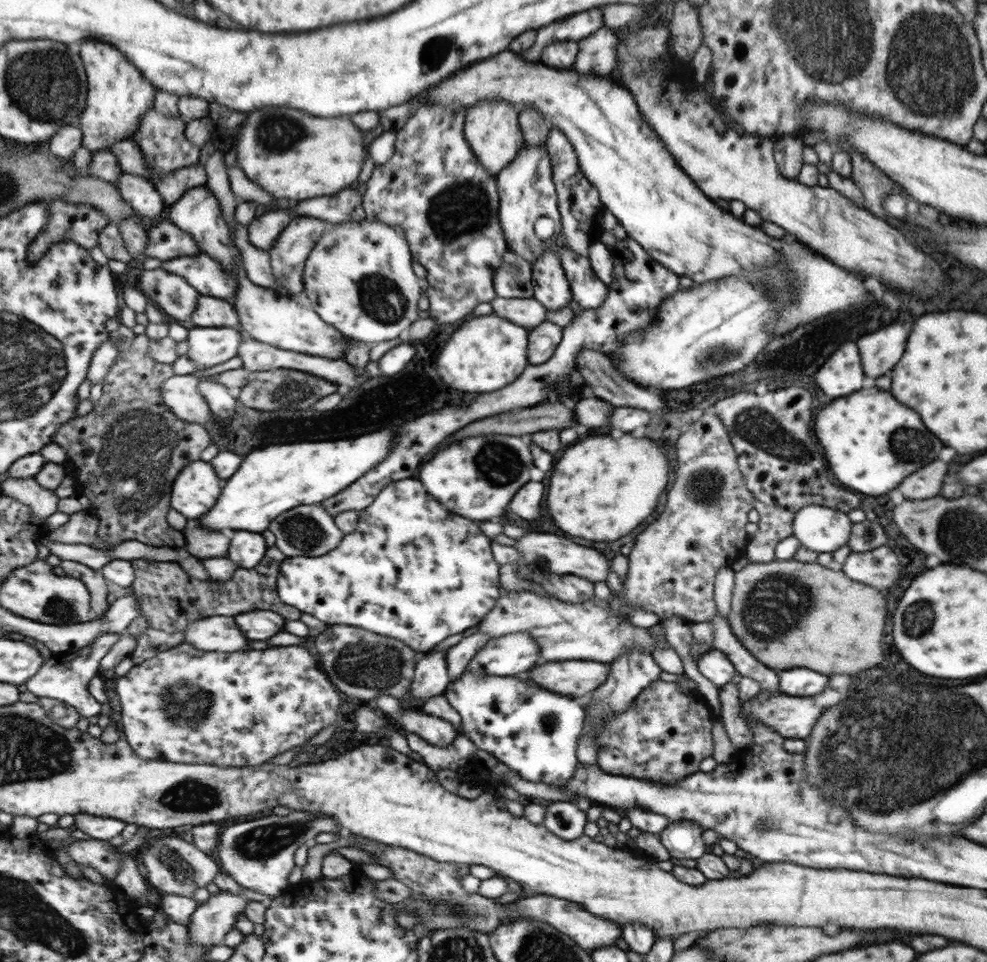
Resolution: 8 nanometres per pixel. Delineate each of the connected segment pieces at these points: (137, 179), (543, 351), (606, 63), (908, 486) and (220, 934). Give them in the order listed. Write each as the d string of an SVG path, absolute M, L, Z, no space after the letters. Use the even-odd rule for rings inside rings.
M124 172L122 179L118 181L118 187L123 197L141 216L160 218L160 214L166 210L166 201L160 196L156 185L145 177Z
M544 321L532 329L530 338L530 360L533 364L544 364L556 350L563 337L562 327Z
M599 28L591 36L577 42L580 54L574 66L576 72L606 76L616 69L616 45L618 36L613 29Z
M934 460L934 464L928 464L926 468L914 472L914 476L908 476L906 484L898 488L906 498L930 498L942 494L942 484L948 472L948 464L942 460Z
M220 891L217 895L199 905L191 922L191 941L197 945L213 946L223 944L224 938L238 924L238 916L251 903L244 894Z

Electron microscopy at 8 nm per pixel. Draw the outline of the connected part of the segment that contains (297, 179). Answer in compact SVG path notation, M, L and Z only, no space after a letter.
M270 106L270 108L264 108L264 110L256 110L254 113L249 114L249 119L247 122L245 122L245 126L243 126L243 129L239 133L239 143L237 143L237 137L236 142L233 142L233 150L231 151L231 158L237 159L238 162L236 164L239 164L240 168L244 171L246 176L252 180L255 184L258 184L264 188L267 192L272 192L272 196L274 198L288 198L292 203L297 203L299 201L308 200L308 198L318 198L318 196L332 196L332 194L338 194L339 192L342 192L343 190L346 190L346 188L350 189L350 184L358 178L358 174L360 174L360 170L362 170L362 166L364 166L364 162L366 162L366 144L364 144L364 138L366 138L367 131L358 130L358 127L351 121L351 118L349 116L340 117L340 118L318 118L318 116L310 116L310 114L306 114L306 112L302 112L302 110L294 110L294 108L280 108L280 106Z

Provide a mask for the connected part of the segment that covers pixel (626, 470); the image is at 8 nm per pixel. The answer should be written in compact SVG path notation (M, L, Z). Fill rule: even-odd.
M624 434L620 440L612 440L610 436L592 436L568 448L558 460L558 468L554 468L550 476L550 500L546 502L546 508L550 510L554 524L570 536L592 542L614 542L640 526L654 512L660 494L668 484L668 474L670 462L654 440L634 438L630 434Z

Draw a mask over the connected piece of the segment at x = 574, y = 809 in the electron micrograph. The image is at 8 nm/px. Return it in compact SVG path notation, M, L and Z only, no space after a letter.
M552 802L546 807L543 825L564 840L574 840L584 835L587 814L577 803Z

